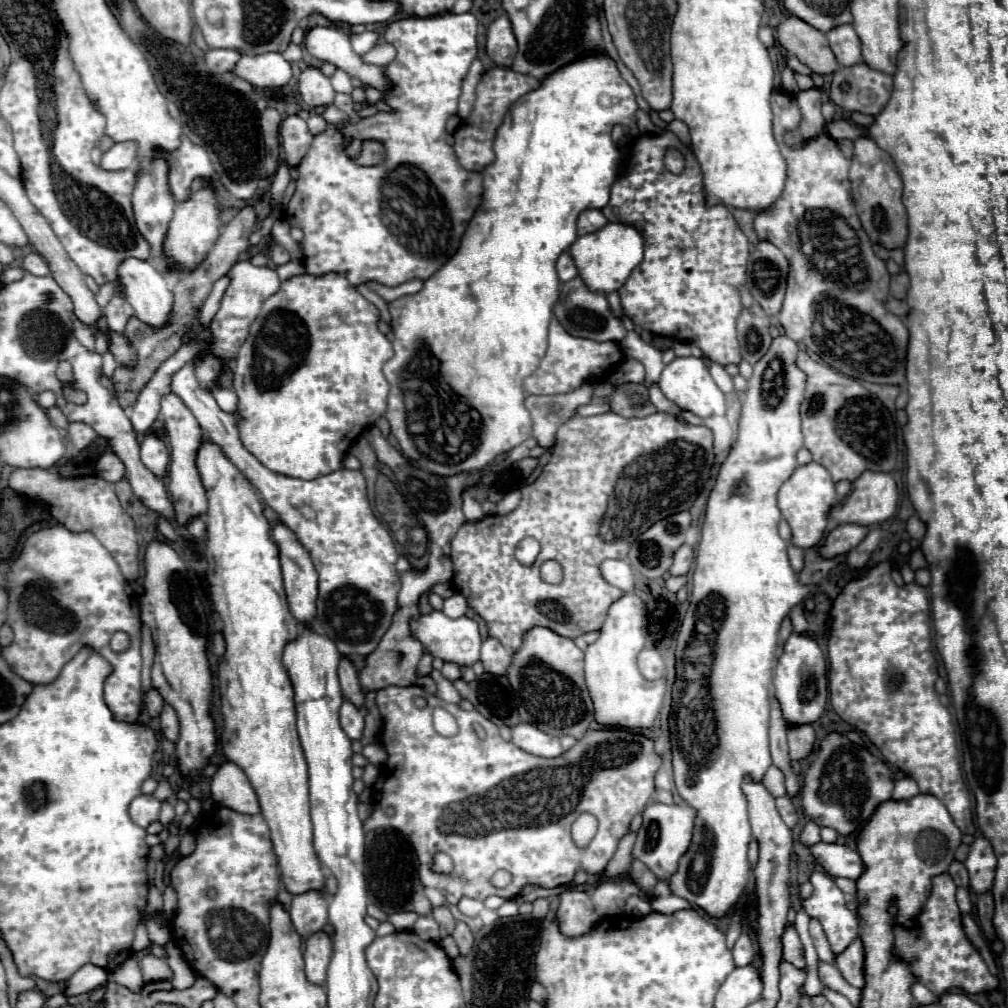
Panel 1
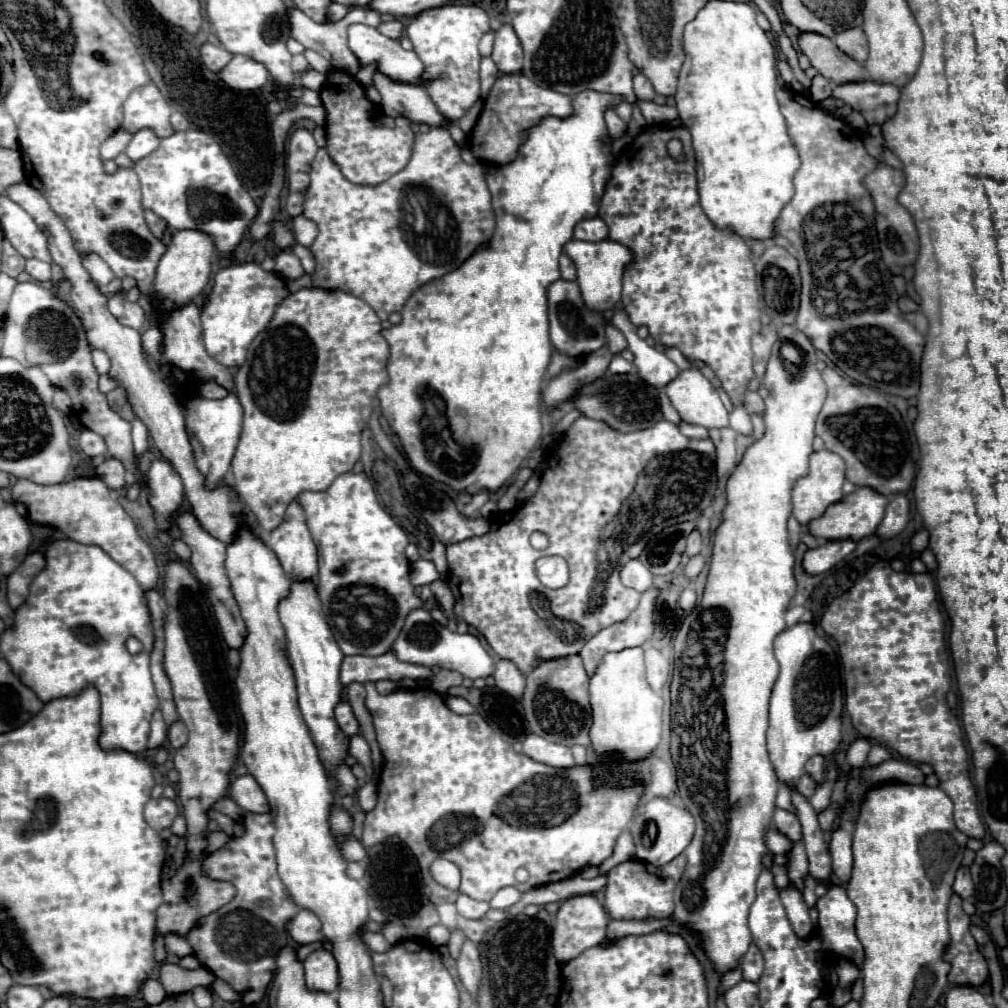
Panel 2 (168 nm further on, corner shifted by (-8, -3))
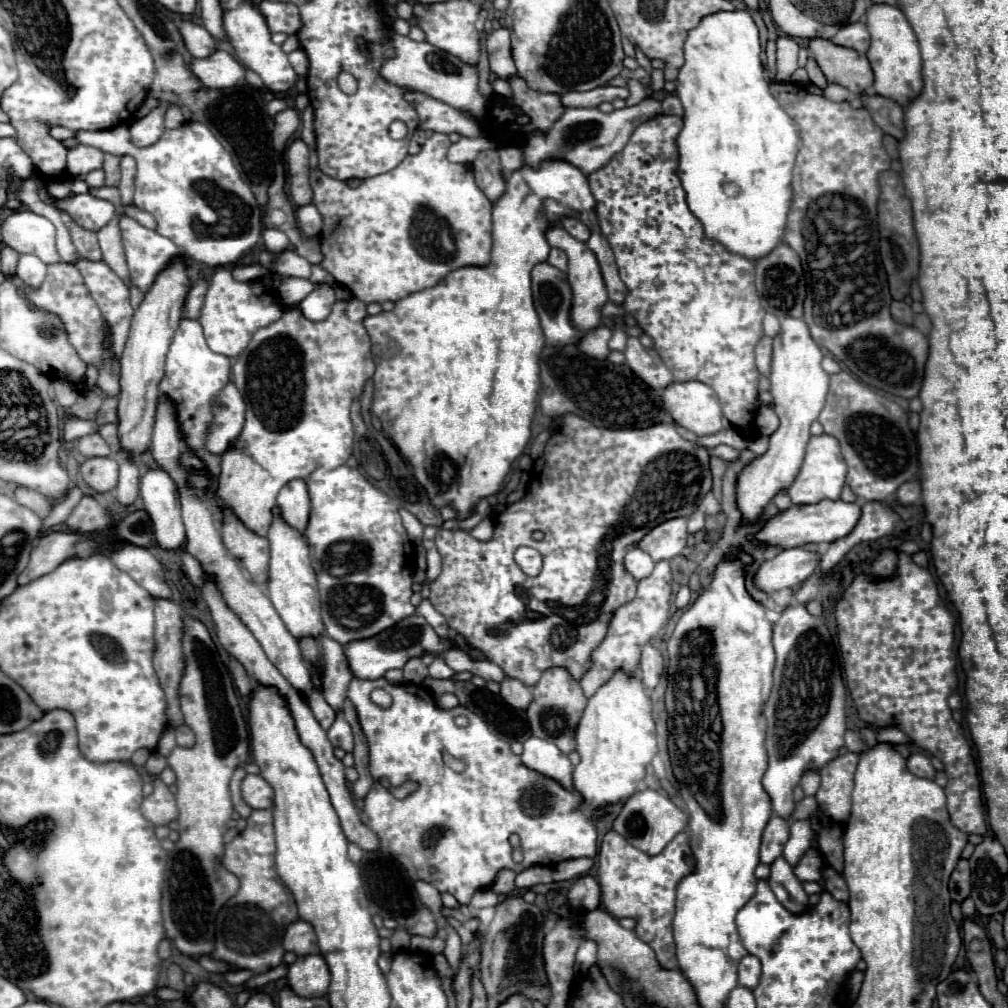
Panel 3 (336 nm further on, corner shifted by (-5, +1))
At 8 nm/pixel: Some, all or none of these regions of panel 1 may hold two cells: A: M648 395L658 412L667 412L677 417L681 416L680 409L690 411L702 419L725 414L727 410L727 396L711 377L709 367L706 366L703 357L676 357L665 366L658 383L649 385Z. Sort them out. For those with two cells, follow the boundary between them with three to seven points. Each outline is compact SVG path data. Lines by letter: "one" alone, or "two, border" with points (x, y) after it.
A: two, border (658, 384), (658, 388), (680, 408)

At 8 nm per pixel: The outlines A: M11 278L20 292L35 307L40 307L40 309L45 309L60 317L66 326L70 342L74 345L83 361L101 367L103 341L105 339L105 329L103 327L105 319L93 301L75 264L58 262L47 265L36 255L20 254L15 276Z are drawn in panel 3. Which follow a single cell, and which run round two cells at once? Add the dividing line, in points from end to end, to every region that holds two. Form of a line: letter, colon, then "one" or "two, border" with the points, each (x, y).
A: two, border (47, 265), (43, 280), (34, 289), (25, 286), (14, 276)

